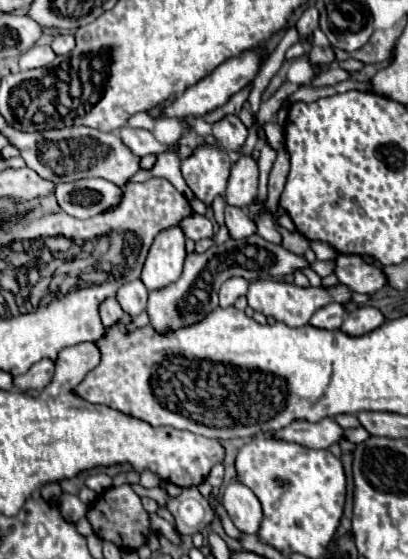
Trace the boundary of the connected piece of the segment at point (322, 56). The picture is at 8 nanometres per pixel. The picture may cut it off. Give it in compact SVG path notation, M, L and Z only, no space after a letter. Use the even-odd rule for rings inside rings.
M309 39L309 59L313 65L323 65L323 63L331 63L335 61L335 55L333 55L333 47L327 45L327 47L319 47L313 43L313 39Z

